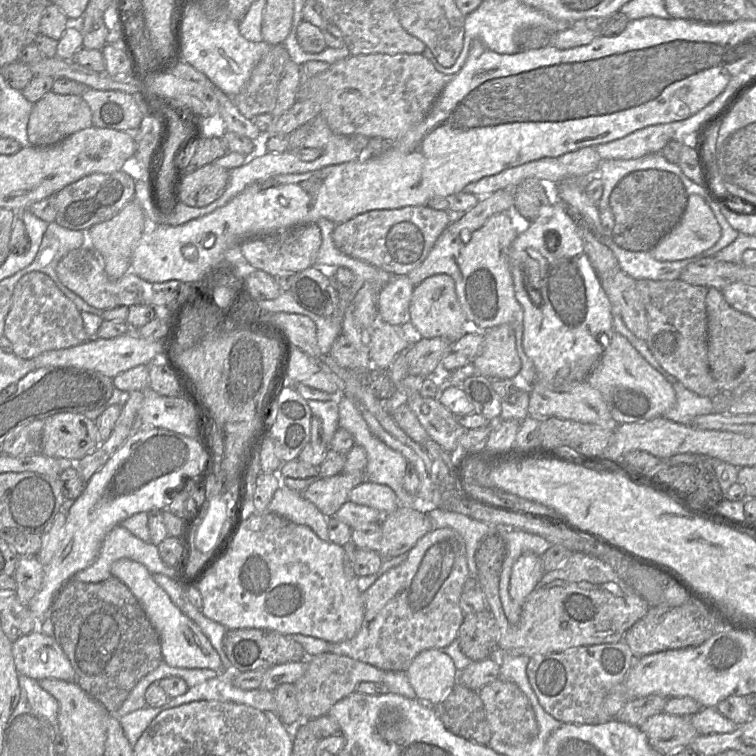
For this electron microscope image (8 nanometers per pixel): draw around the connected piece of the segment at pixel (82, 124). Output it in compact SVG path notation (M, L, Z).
M50 91L33 105L27 134L32 146L44 147L91 126L92 113L82 96Z

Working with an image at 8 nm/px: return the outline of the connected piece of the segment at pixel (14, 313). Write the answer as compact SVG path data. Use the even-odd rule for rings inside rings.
M32 271L16 283L5 319L4 336L12 343L13 353L23 359L32 359L44 352L77 346L89 340L76 305L48 275L40 271Z

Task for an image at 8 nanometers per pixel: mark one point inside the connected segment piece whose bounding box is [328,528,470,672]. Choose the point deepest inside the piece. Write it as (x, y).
(413, 607)

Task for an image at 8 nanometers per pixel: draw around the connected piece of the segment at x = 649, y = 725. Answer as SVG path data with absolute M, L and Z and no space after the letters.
M655 714L644 721L639 729L647 736L649 745L664 755L688 747L699 735L690 720L691 716Z

